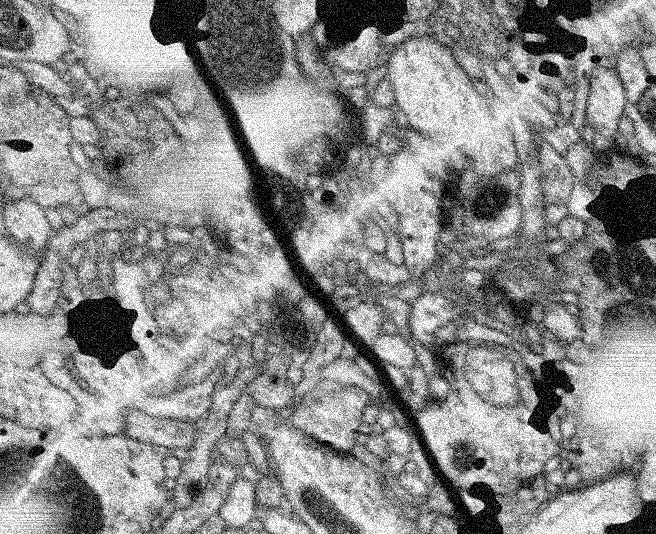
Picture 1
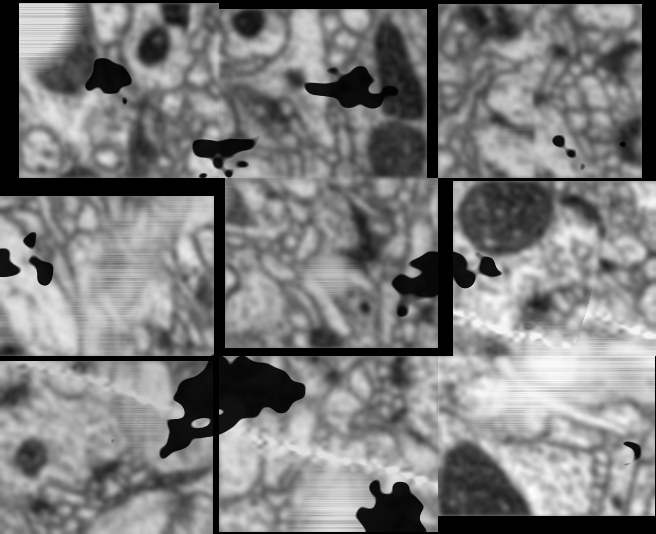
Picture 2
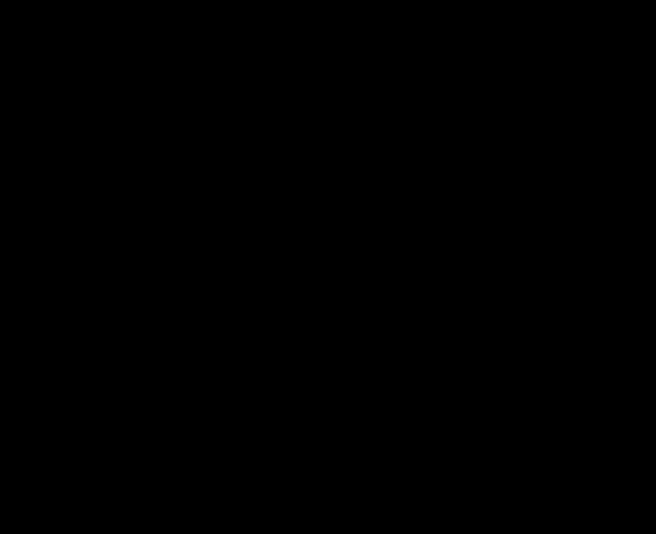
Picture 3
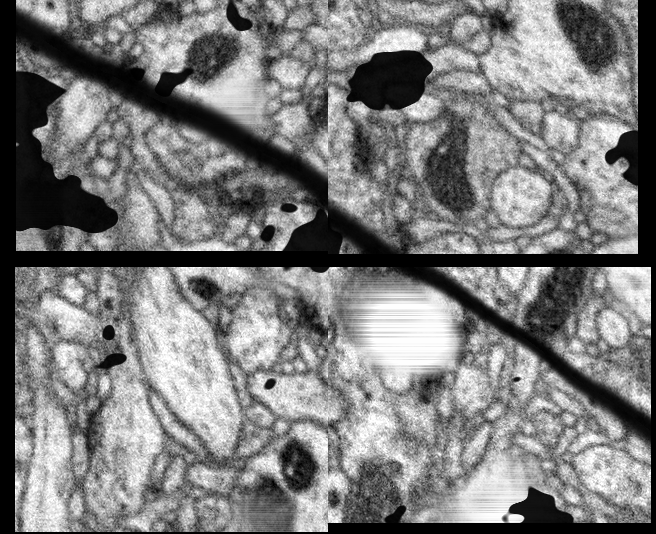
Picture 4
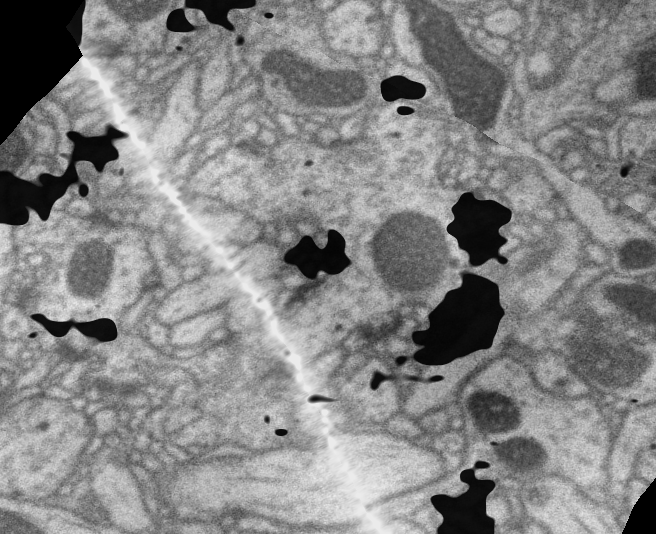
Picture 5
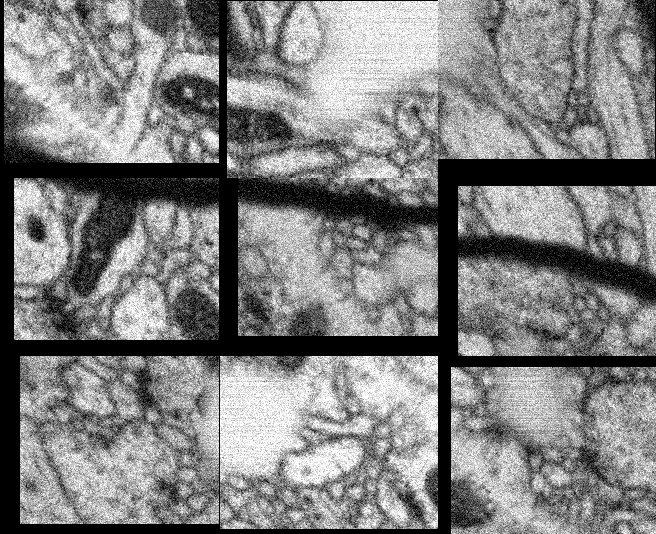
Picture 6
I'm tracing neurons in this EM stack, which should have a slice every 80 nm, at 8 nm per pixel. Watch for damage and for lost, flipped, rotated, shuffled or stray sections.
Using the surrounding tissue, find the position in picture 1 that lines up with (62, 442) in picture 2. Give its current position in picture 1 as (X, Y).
(492, 450)

